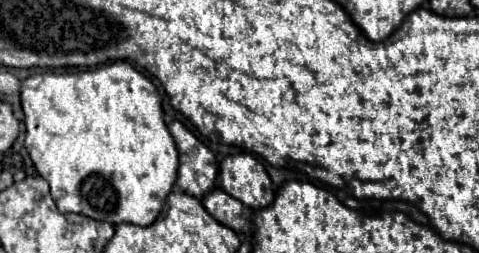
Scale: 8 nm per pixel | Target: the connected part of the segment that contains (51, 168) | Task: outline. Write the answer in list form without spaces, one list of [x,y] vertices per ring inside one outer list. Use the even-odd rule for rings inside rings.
[[[116,60],[107,62],[88,71],[78,71],[78,73],[66,73],[66,71],[48,71],[48,73],[34,73],[22,81],[20,89],[20,99],[22,99],[22,113],[24,113],[24,125],[26,125],[26,151],[30,159],[34,161],[34,167],[38,173],[50,183],[50,193],[52,199],[58,207],[60,213],[82,213],[86,217],[98,219],[98,221],[108,221],[112,225],[118,223],[134,223],[134,225],[150,225],[160,209],[168,193],[172,191],[172,185],[176,181],[176,169],[178,169],[178,149],[168,133],[164,119],[162,119],[162,105],[160,105],[160,95],[154,83],[138,73],[126,60]]]

